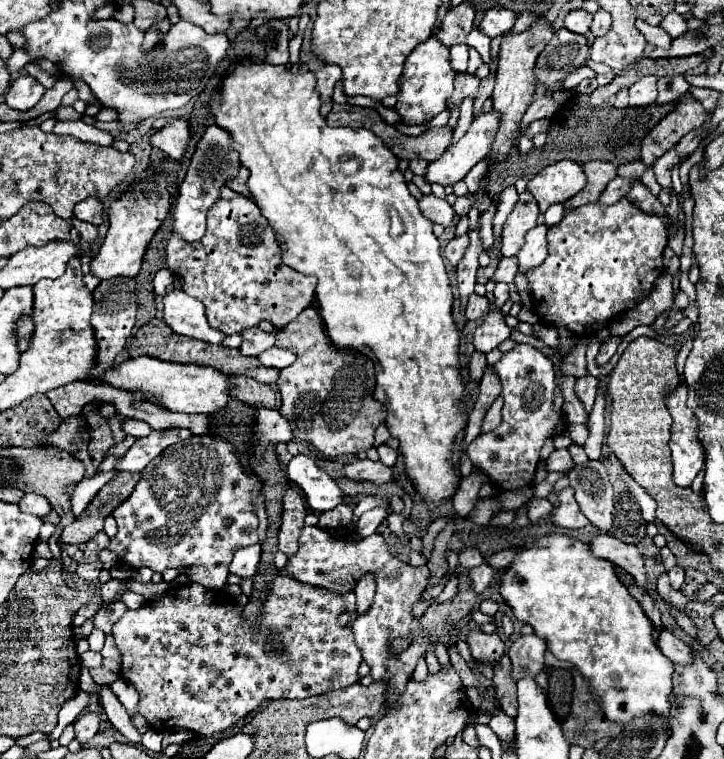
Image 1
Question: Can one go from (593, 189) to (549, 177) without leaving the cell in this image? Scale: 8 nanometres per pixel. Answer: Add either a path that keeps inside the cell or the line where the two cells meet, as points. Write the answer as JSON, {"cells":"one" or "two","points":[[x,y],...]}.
{"cells":"two","points":[[563,203],[573,198],[586,186],[587,178],[583,165]]}

